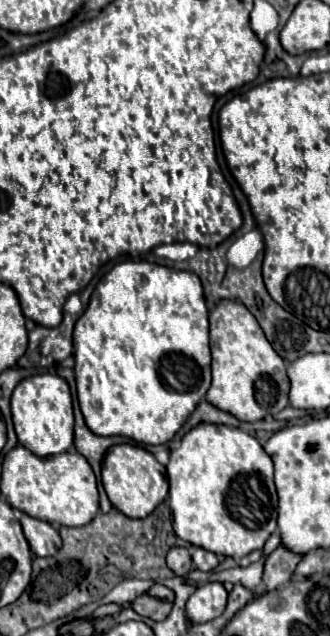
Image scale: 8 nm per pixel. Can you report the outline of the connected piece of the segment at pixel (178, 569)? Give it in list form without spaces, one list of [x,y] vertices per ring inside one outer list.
[[[174,546],[168,552],[166,562],[168,562],[168,568],[178,576],[188,576],[188,572],[192,570],[192,556],[186,548],[180,548],[180,546]]]

